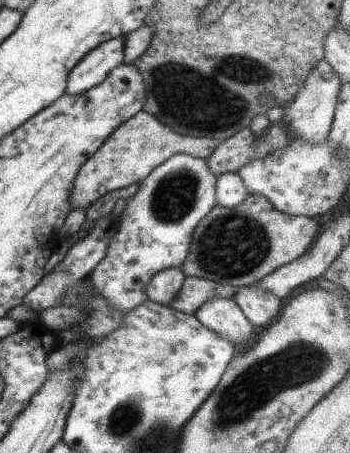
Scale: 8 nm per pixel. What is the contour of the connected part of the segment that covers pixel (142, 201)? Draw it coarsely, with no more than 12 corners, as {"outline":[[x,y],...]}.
{"outline":[[175,153],[137,183],[89,273],[109,307],[181,267],[215,204],[206,159]]}

